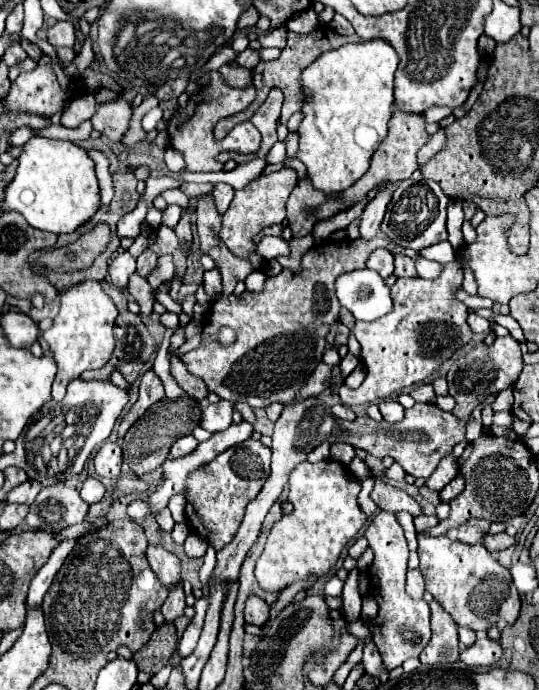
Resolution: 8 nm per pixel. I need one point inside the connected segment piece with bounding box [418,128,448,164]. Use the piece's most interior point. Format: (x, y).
(438, 141)

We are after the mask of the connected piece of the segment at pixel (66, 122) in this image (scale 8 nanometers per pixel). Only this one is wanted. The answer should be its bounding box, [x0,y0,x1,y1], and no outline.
[60,94,98,128]

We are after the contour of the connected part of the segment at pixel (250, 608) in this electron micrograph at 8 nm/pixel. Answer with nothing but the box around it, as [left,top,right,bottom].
[244,596,270,626]

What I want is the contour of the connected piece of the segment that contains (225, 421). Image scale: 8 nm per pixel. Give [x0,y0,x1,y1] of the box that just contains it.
[202,400,234,432]

